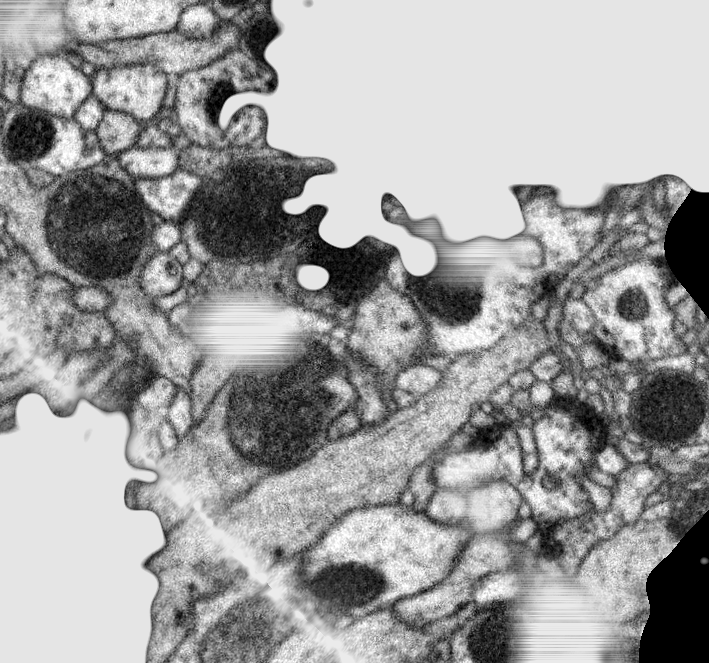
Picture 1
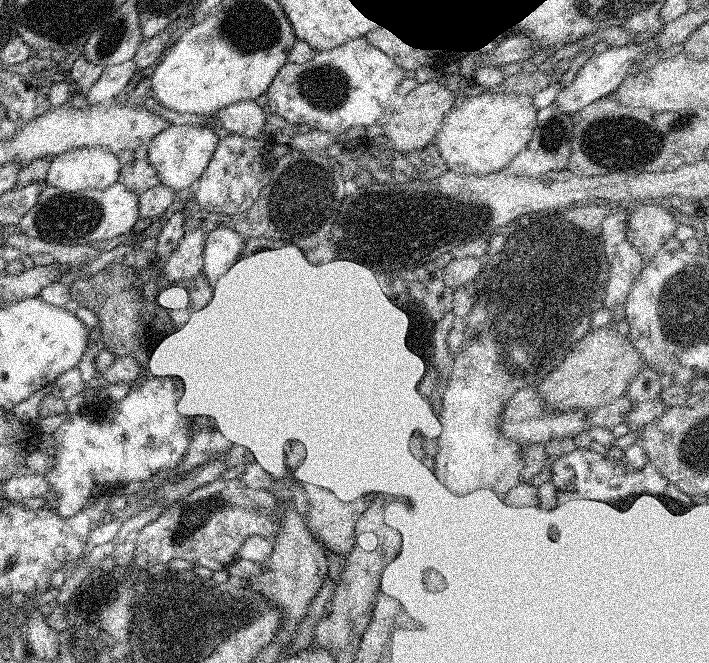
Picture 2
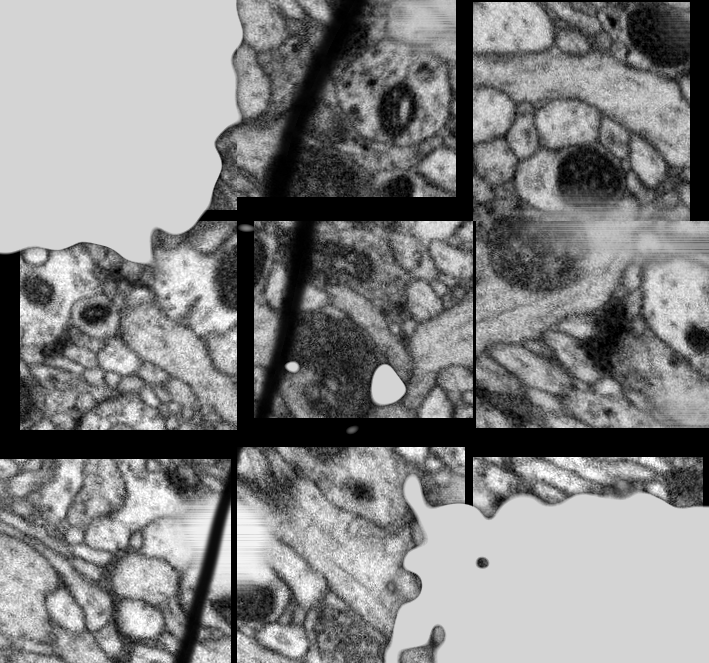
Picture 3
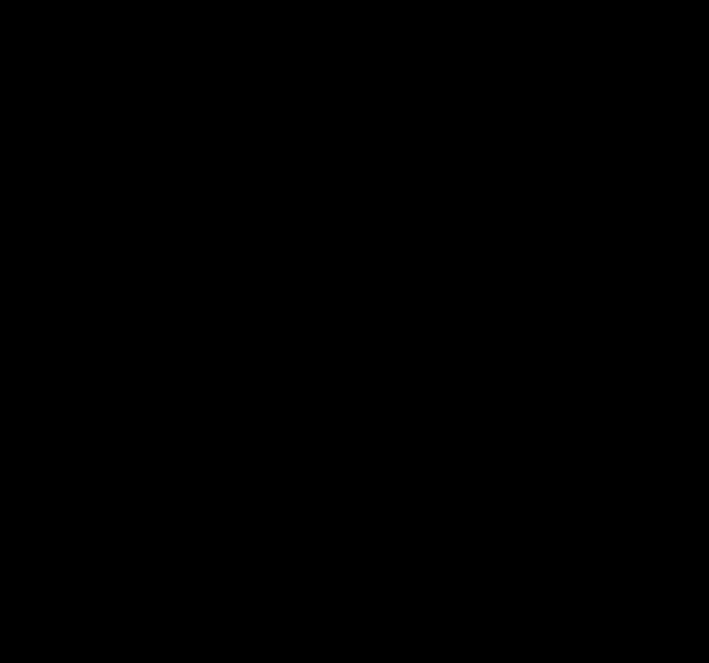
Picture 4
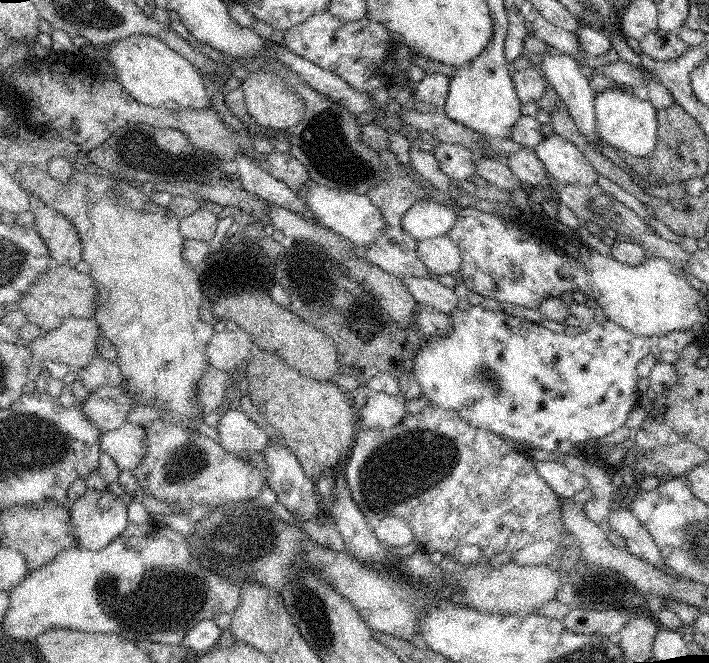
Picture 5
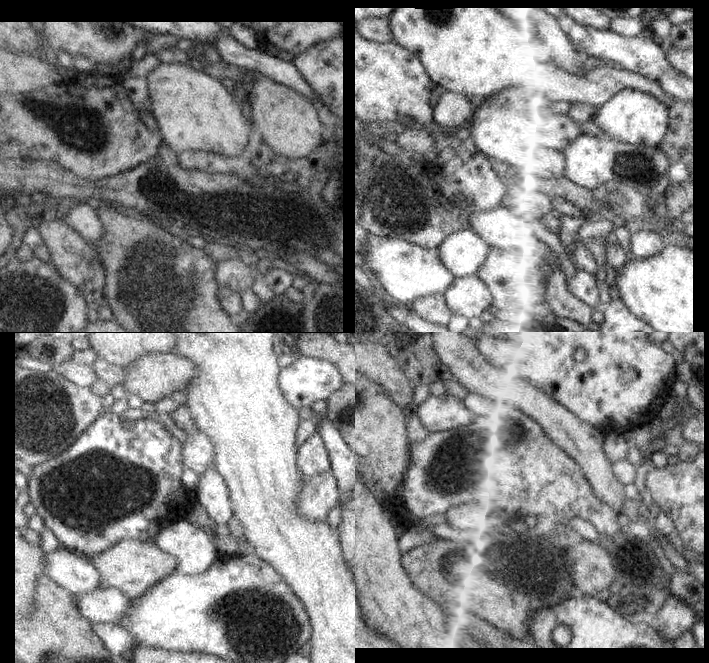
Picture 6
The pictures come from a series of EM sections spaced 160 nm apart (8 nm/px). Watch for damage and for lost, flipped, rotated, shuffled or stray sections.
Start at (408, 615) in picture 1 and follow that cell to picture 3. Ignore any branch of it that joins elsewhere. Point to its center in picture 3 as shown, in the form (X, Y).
(156, 581)

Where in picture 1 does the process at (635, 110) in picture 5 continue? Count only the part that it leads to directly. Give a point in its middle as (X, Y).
(49, 83)

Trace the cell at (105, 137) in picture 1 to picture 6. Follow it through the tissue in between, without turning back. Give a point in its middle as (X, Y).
(542, 162)

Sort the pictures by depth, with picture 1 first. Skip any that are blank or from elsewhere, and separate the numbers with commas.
1, 3, 2, 6, 5

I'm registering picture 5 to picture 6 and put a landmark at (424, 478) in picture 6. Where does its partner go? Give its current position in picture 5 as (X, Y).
(372, 473)

